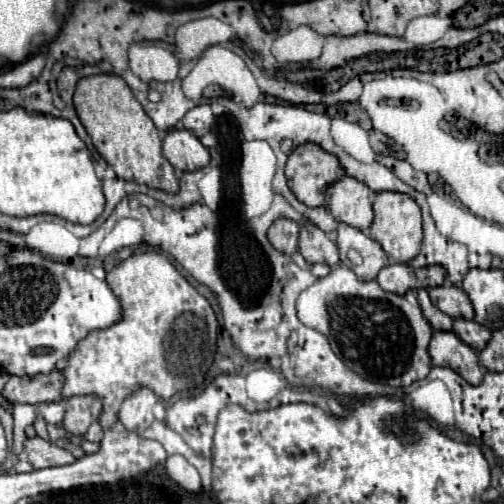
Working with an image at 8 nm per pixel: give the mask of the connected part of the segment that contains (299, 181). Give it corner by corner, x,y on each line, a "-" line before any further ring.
302,144
292,150
286,162
286,178
292,194
306,206
324,206
328,184
338,180
340,162
318,144

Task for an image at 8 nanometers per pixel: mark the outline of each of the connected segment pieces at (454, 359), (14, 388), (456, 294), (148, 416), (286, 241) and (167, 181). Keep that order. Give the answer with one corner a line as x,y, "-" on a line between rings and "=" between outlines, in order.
434,332
428,352
434,366
452,368
472,386
480,384
484,370
478,364
478,356
454,332
=
58,370
50,374
36,376
10,376
2,396
12,404
40,404
40,402
58,402
62,390
62,374
=
444,284
444,286
430,288
428,294
430,294
432,304
438,306
450,318
464,318
464,320
474,318
474,308
462,288
452,286
452,284
=
140,388
138,392
134,392
132,396
128,396
122,402
120,408
120,422
124,424
124,428
128,432
142,432
146,430
152,422
154,422
154,404
158,402
158,398
154,396
152,390
148,388
=
280,218
268,230
268,240
278,252
292,256
298,250
298,232
300,232
300,226
296,222
=
98,74
80,80
74,94
74,106
88,136
92,138
92,144
114,168
118,178
134,180
164,192
178,192
174,168
162,156
162,138
124,78
114,74

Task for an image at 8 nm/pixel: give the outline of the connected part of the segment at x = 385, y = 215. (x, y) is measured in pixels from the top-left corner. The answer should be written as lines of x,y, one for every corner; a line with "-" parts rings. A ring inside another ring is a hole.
378,192
374,198
374,222
368,230
368,236
376,240
392,260
400,264
408,264
418,256
422,246
420,206
410,196
404,196
398,192

